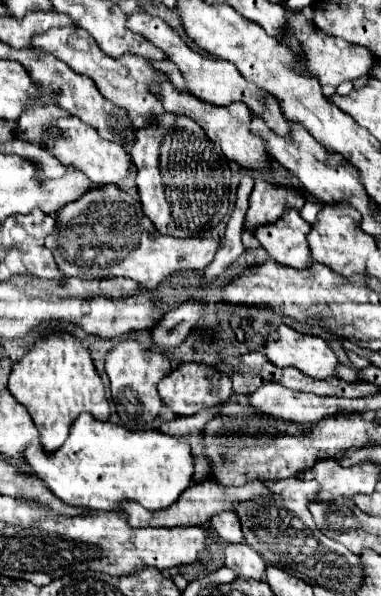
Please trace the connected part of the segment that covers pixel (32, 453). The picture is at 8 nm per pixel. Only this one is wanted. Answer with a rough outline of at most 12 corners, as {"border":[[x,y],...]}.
{"border":[[86,413],[26,461],[64,503],[168,509],[192,485],[186,441]]}

